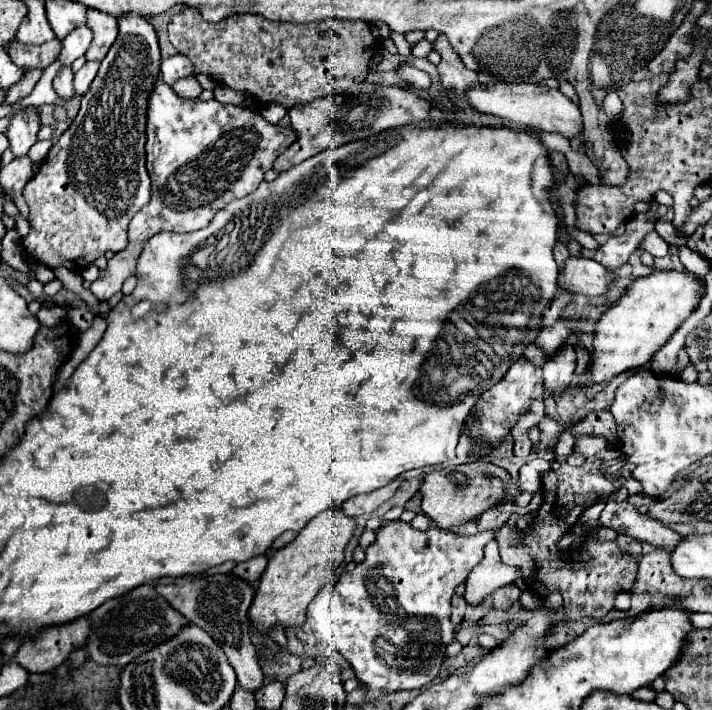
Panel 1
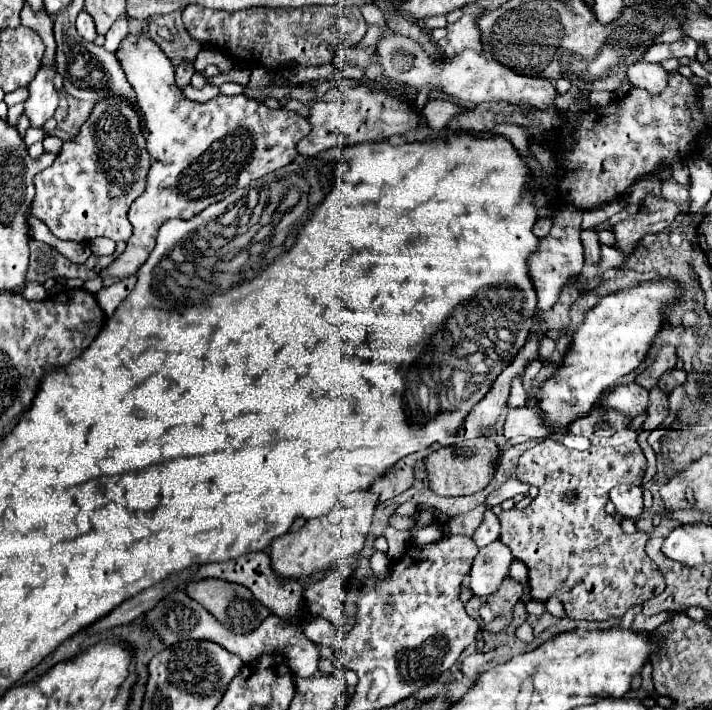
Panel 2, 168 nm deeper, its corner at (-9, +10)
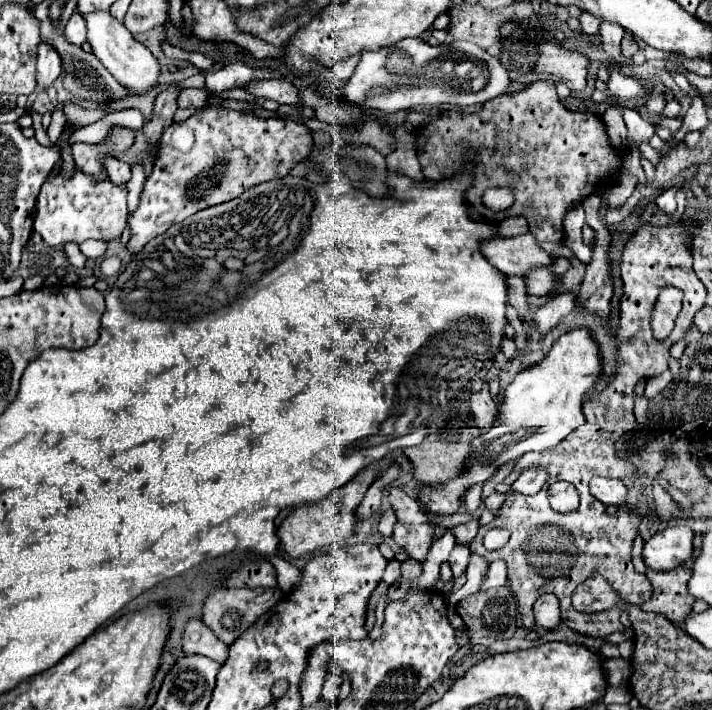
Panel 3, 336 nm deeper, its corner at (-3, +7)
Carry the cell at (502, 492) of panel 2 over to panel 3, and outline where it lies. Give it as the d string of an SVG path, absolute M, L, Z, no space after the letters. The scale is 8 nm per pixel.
M471 519L471 523L457 525L457 527L453 527L451 531L453 531L455 543L457 543L457 545L463 545L463 547L467 547L467 545L469 545L469 543L475 539L475 535L477 535L477 529L479 529L479 523L477 523L477 519Z

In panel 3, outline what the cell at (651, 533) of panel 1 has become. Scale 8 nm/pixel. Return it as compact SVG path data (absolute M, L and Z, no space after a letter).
M593 477L589 481L589 491L595 499L599 499L603 505L625 505L627 487L619 479L609 477Z

